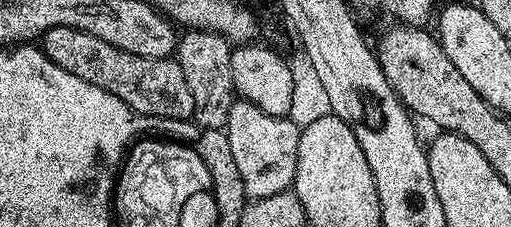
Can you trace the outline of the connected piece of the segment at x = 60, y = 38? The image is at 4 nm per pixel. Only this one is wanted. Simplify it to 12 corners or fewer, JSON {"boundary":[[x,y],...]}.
{"boundary":[[88,31],[42,36],[54,65],[140,115],[192,119],[175,58],[126,53]]}

